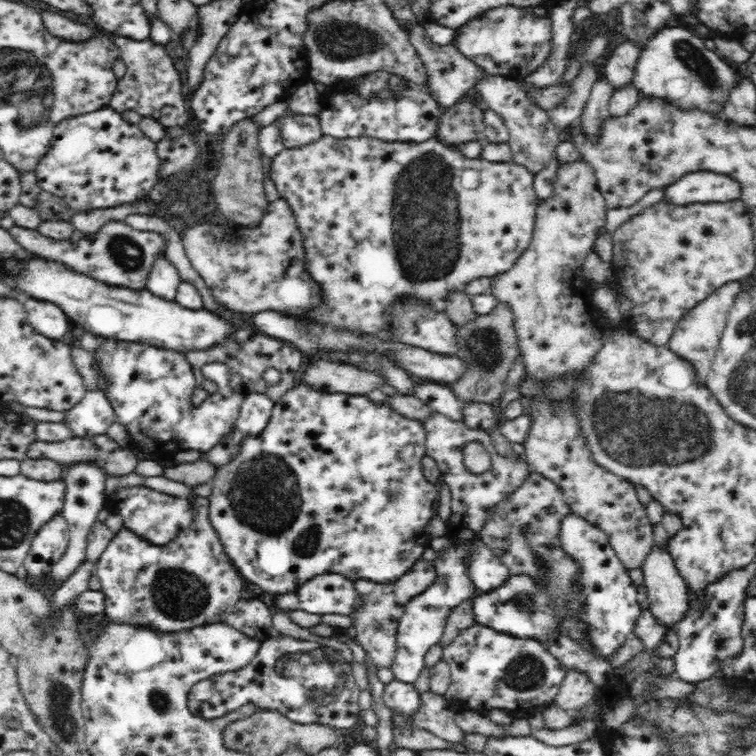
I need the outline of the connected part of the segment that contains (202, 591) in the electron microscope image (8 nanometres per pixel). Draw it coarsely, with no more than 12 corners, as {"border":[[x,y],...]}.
{"border":[[198,514],[166,545],[123,527],[104,611],[162,632],[226,623],[244,592]]}

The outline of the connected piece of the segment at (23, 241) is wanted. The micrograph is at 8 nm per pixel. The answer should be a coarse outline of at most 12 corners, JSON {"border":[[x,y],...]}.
{"border":[[110,220],[56,241],[16,224],[27,252],[106,284],[146,288],[166,255],[158,231]]}

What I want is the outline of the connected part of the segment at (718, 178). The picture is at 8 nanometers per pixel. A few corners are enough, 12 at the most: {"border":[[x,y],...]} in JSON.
{"border":[[691,172],[665,187],[676,207],[739,199],[725,174]]}

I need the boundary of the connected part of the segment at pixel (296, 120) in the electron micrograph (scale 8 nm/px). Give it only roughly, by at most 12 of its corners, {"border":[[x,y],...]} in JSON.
{"border":[[318,114],[277,118],[285,148],[301,147],[322,134]]}

